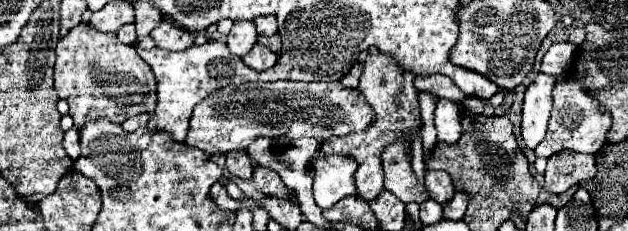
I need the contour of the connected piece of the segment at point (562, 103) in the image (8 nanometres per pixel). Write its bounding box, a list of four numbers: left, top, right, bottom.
[535,76,611,158]

